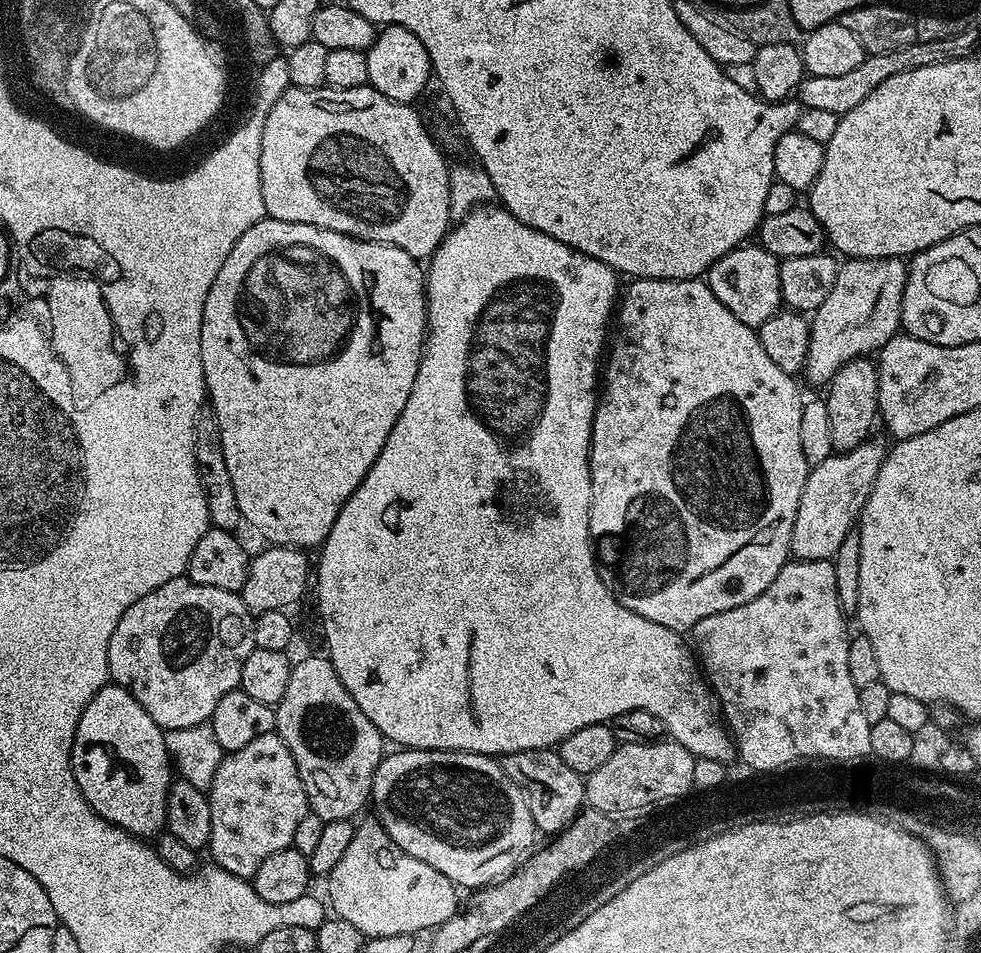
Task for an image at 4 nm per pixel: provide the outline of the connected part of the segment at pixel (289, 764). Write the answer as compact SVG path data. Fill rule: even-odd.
M275 734L254 738L254 742L242 746L242 750L227 753L214 774L207 794L210 802L210 842L207 851L212 852L211 859L216 866L245 878L253 876L258 866L270 858L270 854L278 854L278 850L292 847L294 829L298 827L298 822L302 822L302 818L310 814L294 754L290 754L286 742L282 742L282 738Z

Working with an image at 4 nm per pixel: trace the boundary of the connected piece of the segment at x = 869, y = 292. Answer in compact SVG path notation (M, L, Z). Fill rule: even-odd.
M899 256L869 260L845 259L826 302L822 302L822 306L811 313L808 325L810 346L804 363L803 379L826 386L846 362L879 353L884 344L901 331L902 294L907 277L908 264Z

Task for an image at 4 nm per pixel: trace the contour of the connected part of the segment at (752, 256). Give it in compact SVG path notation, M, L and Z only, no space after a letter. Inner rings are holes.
M748 247L735 248L718 258L718 262L708 267L706 282L714 298L718 298L718 302L722 302L722 306L726 306L726 310L730 310L734 318L738 318L738 322L746 322L746 326L758 330L762 322L766 322L766 318L774 318L774 314L782 308L778 282L780 261L765 248Z

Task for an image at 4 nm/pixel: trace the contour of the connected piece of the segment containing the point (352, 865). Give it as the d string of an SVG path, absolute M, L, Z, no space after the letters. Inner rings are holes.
M369 818L369 820L359 821L356 824L356 836L346 846L346 854L334 866L334 870L326 877L328 883L327 903L330 905L337 917L350 926L358 926L358 930L364 937L369 936L412 936L415 928L420 932L423 928L435 930L440 924L451 920L458 912L456 904L457 885L453 884L446 874L438 874L434 866L426 866L426 862L418 862L406 850L398 847L390 837L384 833L384 828L379 820Z

